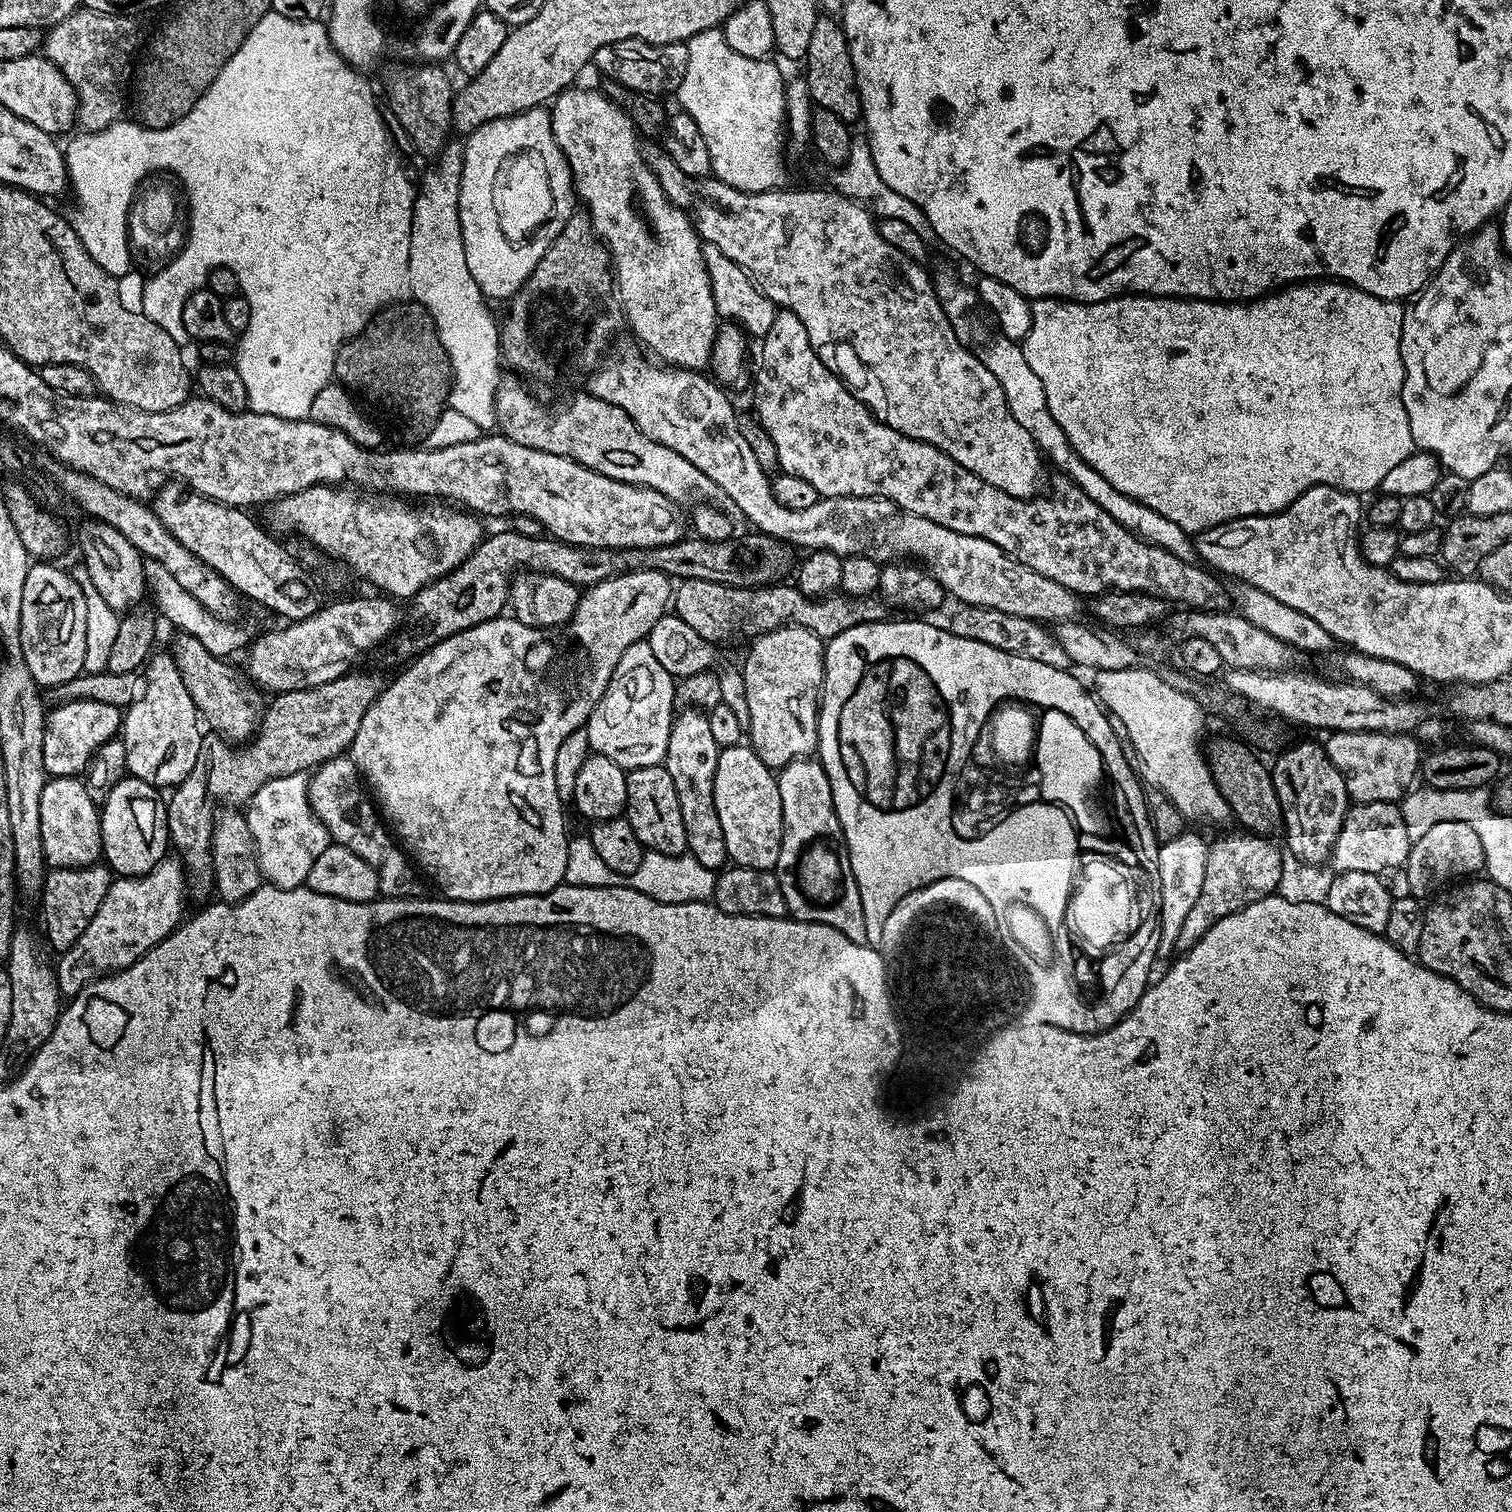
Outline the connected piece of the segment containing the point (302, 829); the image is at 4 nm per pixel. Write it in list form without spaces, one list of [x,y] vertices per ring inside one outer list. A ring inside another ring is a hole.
[[[303,772],[274,778],[259,788],[246,804],[261,877],[275,888],[301,887],[310,874],[310,866],[314,866],[318,854],[322,854],[330,843],[326,826],[310,806],[308,781],[309,777]]]

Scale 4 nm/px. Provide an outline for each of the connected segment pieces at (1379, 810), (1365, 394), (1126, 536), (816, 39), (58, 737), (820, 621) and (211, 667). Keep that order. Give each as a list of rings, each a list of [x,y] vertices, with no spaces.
[[[1396,802],[1353,803],[1344,815],[1342,830],[1332,847],[1333,873],[1362,870],[1362,874],[1379,876],[1389,866],[1405,867],[1413,840],[1406,834],[1406,822]]]
[[[1325,278],[1323,280],[1314,280],[1311,282],[1297,282],[1281,287],[1275,294],[1262,296],[1258,300],[1249,300],[1247,302],[1221,302],[1218,300],[1182,300],[1179,296],[1137,296],[1129,294],[1126,296],[1115,296],[1102,302],[1093,304],[1078,304],[1074,300],[1062,300],[1059,298],[1036,298],[1031,301],[1032,321],[1030,330],[1023,338],[1022,351],[1030,370],[1038,374],[1038,379],[1042,382],[1042,390],[1046,390],[1046,406],[1050,406],[1050,414],[1058,426],[1070,440],[1070,446],[1082,459],[1114,490],[1134,498],[1138,503],[1144,503],[1164,518],[1168,518],[1175,525],[1180,526],[1182,530],[1189,534],[1205,532],[1219,524],[1225,524],[1231,520],[1237,520],[1243,516],[1272,516],[1275,512],[1282,512],[1289,508],[1297,498],[1306,490],[1310,490],[1319,484],[1325,484],[1331,488],[1337,488],[1343,492],[1355,492],[1365,494],[1364,492],[1375,493],[1380,487],[1382,478],[1386,478],[1386,473],[1394,470],[1402,458],[1411,456],[1414,451],[1412,435],[1410,434],[1410,422],[1406,418],[1406,406],[1402,402],[1402,386],[1404,385],[1404,363],[1402,362],[1402,350],[1400,349],[1400,339],[1402,338],[1402,322],[1406,311],[1403,303],[1395,300],[1383,300],[1374,298],[1374,294],[1366,294],[1366,290],[1358,290],[1352,284],[1346,284],[1343,280],[1334,280]]]
[[[783,310],[777,311],[774,318],[773,325],[770,330],[762,338],[764,344],[760,348],[760,369],[756,372],[756,409],[755,415],[758,417],[761,426],[769,434],[770,439],[774,442],[774,447],[777,450],[779,471],[789,472],[798,478],[806,478],[806,482],[810,482],[810,486],[814,486],[817,497],[823,498],[826,496],[880,496],[883,500],[893,500],[899,508],[903,508],[905,512],[910,514],[918,514],[922,518],[930,518],[930,522],[938,522],[938,526],[946,526],[946,530],[958,530],[958,534],[970,534],[978,538],[986,538],[986,542],[994,542],[994,546],[998,546],[1006,554],[1010,554],[1018,562],[1022,562],[1026,566],[1030,566],[1030,570],[1034,570],[1038,574],[1046,574],[1046,578],[1054,578],[1054,582],[1058,582],[1062,586],[1066,586],[1071,592],[1075,592],[1084,598],[1091,598],[1099,596],[1102,592],[1115,590],[1117,592],[1145,592],[1151,596],[1161,596],[1162,599],[1171,602],[1176,606],[1187,606],[1192,610],[1224,610],[1229,607],[1230,596],[1219,584],[1221,581],[1217,579],[1211,571],[1205,567],[1199,566],[1197,563],[1188,563],[1179,560],[1174,554],[1165,549],[1158,548],[1155,545],[1148,543],[1147,540],[1140,539],[1135,533],[1129,529],[1122,527],[1118,522],[1106,514],[1098,502],[1091,500],[1084,491],[1072,483],[1067,478],[1060,478],[1057,482],[1056,488],[1060,491],[1060,496],[1044,496],[1045,494],[1037,495],[1031,500],[1019,500],[1010,494],[1006,494],[1002,490],[998,490],[994,486],[990,486],[986,482],[982,482],[982,478],[978,478],[974,474],[970,474],[962,466],[958,466],[952,459],[949,458],[942,450],[938,450],[929,444],[923,444],[917,440],[906,438],[902,434],[898,434],[898,430],[893,428],[885,428],[881,420],[873,416],[872,411],[868,409],[863,402],[856,396],[855,391],[850,390],[827,368],[826,365],[820,361],[820,356],[817,349],[810,342],[810,338],[806,334],[806,326],[802,326],[802,322],[798,322],[798,318],[792,312]]]
[[[830,16],[817,17],[804,59],[804,79],[817,107],[830,110],[847,124],[854,124],[854,121],[857,123],[862,116],[860,94],[855,89],[856,75],[843,27],[833,20],[835,19]]]
[[[90,700],[71,701],[53,707],[44,722],[42,760],[44,771],[49,777],[79,777],[87,769],[92,756],[108,740],[121,731],[122,712],[115,704]]]
[[[684,578],[681,584],[674,588],[674,612],[680,616],[687,626],[696,630],[702,638],[711,642],[728,640],[735,632],[745,632],[748,638],[761,636],[763,632],[778,630],[779,628],[805,628],[818,634],[821,640],[832,640],[842,630],[850,630],[854,626],[873,624],[879,620],[887,620],[890,616],[890,605],[879,595],[871,596],[845,596],[843,594],[829,594],[826,596],[807,596],[799,587],[788,584],[772,584],[769,588],[756,588],[751,592],[748,588],[727,588],[719,584],[716,578]]]
[[[180,634],[170,645],[170,651],[176,658],[182,680],[186,682],[186,690],[190,690],[196,710],[206,721],[207,727],[209,724],[213,733],[237,746],[251,741],[264,716],[266,699],[264,700],[265,693],[257,688],[247,671],[240,669],[239,672],[234,665],[228,664],[232,662],[210,654],[210,650],[206,650],[198,638],[187,634]]]

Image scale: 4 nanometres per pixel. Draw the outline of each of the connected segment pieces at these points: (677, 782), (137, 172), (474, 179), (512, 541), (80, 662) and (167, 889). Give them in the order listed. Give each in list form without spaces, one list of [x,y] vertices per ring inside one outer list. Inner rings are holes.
[[[684,706],[675,713],[663,765],[678,793],[682,826],[686,826],[687,855],[698,858],[702,866],[713,870],[723,869],[729,863],[722,822],[718,822],[718,810],[714,810],[714,774],[718,770],[720,749],[718,742],[714,742],[707,711]]]
[[[270,10],[270,11],[269,11],[269,12],[267,12],[267,14],[265,14],[265,15],[264,15],[264,16],[263,16],[263,17],[262,17],[262,19],[260,19],[260,21],[259,21],[259,22],[258,22],[258,26],[254,26],[254,30],[250,30],[250,34],[249,34],[249,35],[248,35],[248,36],[247,36],[247,37],[246,37],[246,39],[244,39],[244,41],[243,41],[243,42],[242,42],[242,46],[241,46],[241,47],[240,47],[240,49],[239,49],[239,50],[237,50],[237,51],[236,51],[236,52],[235,52],[235,54],[233,54],[233,55],[232,55],[232,57],[230,57],[230,59],[228,59],[228,61],[227,61],[227,62],[226,62],[226,66],[222,66],[222,70],[221,70],[221,71],[220,71],[220,73],[219,73],[219,74],[218,74],[218,78],[214,78],[214,82],[213,82],[213,83],[212,83],[212,85],[210,85],[210,87],[209,87],[209,88],[208,88],[208,89],[207,89],[207,90],[206,90],[206,94],[202,94],[202,98],[201,98],[201,99],[200,99],[200,100],[199,100],[199,101],[198,101],[198,103],[197,103],[197,104],[195,104],[195,106],[193,106],[193,107],[192,107],[192,109],[191,109],[191,110],[190,110],[190,114],[186,114],[186,115],[185,115],[185,116],[183,116],[183,118],[182,118],[182,119],[180,119],[180,120],[179,120],[179,121],[178,121],[178,122],[177,122],[177,124],[172,124],[172,125],[170,125],[170,127],[168,127],[168,128],[146,128],[146,127],[144,127],[144,125],[143,125],[143,124],[141,124],[141,123],[139,123],[139,122],[133,122],[133,121],[132,121],[132,120],[131,120],[131,119],[129,119],[129,120],[130,120],[130,121],[128,121],[128,118],[121,118],[121,119],[119,119],[119,120],[117,120],[117,121],[116,121],[116,123],[115,123],[115,124],[111,124],[111,125],[110,125],[110,126],[109,126],[109,127],[108,127],[108,128],[103,128],[103,129],[102,129],[102,130],[98,130],[98,131],[97,131],[97,132],[85,132],[85,131],[81,131],[81,132],[80,132],[80,133],[79,133],[79,135],[80,135],[80,136],[76,136],[76,137],[74,137],[74,138],[73,138],[73,140],[72,140],[72,141],[70,141],[70,142],[69,142],[69,144],[66,144],[66,147],[65,147],[65,148],[64,148],[64,161],[65,161],[65,162],[66,162],[66,166],[67,166],[67,167],[68,167],[68,182],[69,182],[69,185],[70,185],[70,192],[73,192],[73,194],[74,194],[74,195],[76,195],[76,220],[75,220],[75,219],[74,219],[74,227],[75,227],[75,229],[76,229],[76,233],[77,233],[77,234],[78,234],[78,238],[79,238],[79,239],[80,239],[80,241],[81,241],[81,242],[82,242],[82,246],[86,246],[86,250],[87,250],[87,251],[88,251],[88,253],[89,253],[89,254],[90,254],[90,258],[94,258],[94,262],[98,262],[98,263],[99,263],[99,264],[100,264],[100,265],[101,265],[101,266],[102,266],[102,270],[106,270],[106,271],[107,271],[107,272],[108,272],[108,273],[109,273],[109,274],[110,274],[110,275],[112,275],[112,276],[115,276],[115,277],[117,277],[117,278],[123,278],[123,276],[124,276],[124,275],[126,275],[126,274],[127,274],[127,272],[128,272],[128,267],[133,267],[133,264],[134,264],[134,262],[133,262],[133,260],[132,260],[132,259],[131,259],[131,258],[130,258],[130,254],[129,254],[129,253],[128,253],[128,252],[124,252],[124,208],[128,208],[128,196],[132,196],[132,184],[136,184],[136,180],[140,180],[140,176],[144,176],[144,172],[148,172],[148,168],[170,168],[170,166],[174,166],[174,164],[178,164],[178,162],[180,162],[180,150],[184,150],[184,148],[186,148],[186,176],[188,176],[188,188],[192,188],[192,202],[194,202],[194,204],[196,204],[196,206],[198,206],[198,238],[196,238],[196,244],[194,244],[194,250],[192,250],[192,256],[190,256],[190,260],[188,260],[188,262],[184,262],[184,264],[182,264],[182,268],[180,268],[180,270],[176,270],[176,272],[174,272],[174,274],[170,274],[170,272],[167,272],[167,271],[166,271],[166,270],[170,270],[170,266],[174,266],[174,262],[173,262],[173,260],[171,260],[171,259],[169,259],[169,260],[168,260],[168,261],[167,261],[167,263],[165,263],[165,265],[164,265],[164,267],[163,267],[163,268],[161,268],[161,269],[159,269],[159,271],[157,271],[157,272],[156,272],[156,273],[155,273],[155,274],[152,274],[152,275],[156,275],[156,276],[152,276],[152,277],[150,277],[150,278],[149,278],[149,280],[148,280],[148,285],[146,285],[146,286],[145,286],[145,288],[144,288],[144,297],[142,297],[142,298],[141,298],[141,300],[140,300],[140,304],[141,304],[141,305],[140,305],[140,304],[139,304],[139,307],[140,307],[140,308],[141,308],[141,309],[142,309],[142,311],[143,311],[143,313],[144,313],[144,315],[146,315],[146,316],[148,316],[148,317],[149,317],[149,318],[150,318],[150,322],[154,322],[154,323],[155,323],[155,324],[157,324],[157,325],[158,325],[158,326],[162,326],[162,330],[166,330],[166,334],[170,334],[170,335],[171,335],[171,336],[176,336],[176,335],[177,335],[177,334],[180,334],[180,333],[183,333],[183,331],[184,331],[184,323],[183,323],[183,322],[182,322],[182,310],[183,310],[183,309],[184,309],[184,303],[186,303],[186,302],[187,302],[187,300],[189,300],[189,299],[190,299],[190,298],[191,298],[191,297],[192,297],[192,296],[193,296],[193,294],[194,294],[194,293],[195,293],[195,292],[198,292],[198,291],[201,291],[201,289],[203,289],[203,288],[204,288],[204,287],[205,287],[205,285],[207,285],[207,282],[208,282],[208,277],[209,277],[209,276],[210,276],[210,275],[211,275],[211,273],[212,273],[212,272],[213,272],[213,271],[215,271],[215,269],[216,269],[216,268],[229,268],[229,269],[230,269],[230,270],[232,270],[232,271],[233,271],[233,274],[234,274],[234,276],[236,276],[236,278],[237,278],[237,282],[238,282],[238,284],[239,284],[239,291],[240,291],[240,292],[241,292],[241,293],[242,293],[242,295],[243,295],[243,297],[244,297],[244,298],[245,298],[245,299],[247,299],[247,300],[248,300],[248,301],[249,301],[249,304],[250,304],[250,314],[251,314],[251,315],[252,315],[252,325],[251,325],[251,327],[252,327],[252,328],[253,328],[253,329],[255,329],[255,331],[256,331],[256,330],[258,330],[258,331],[260,331],[260,333],[258,333],[258,334],[257,334],[257,336],[252,336],[252,335],[249,335],[249,336],[248,336],[248,337],[247,337],[247,339],[248,339],[248,338],[249,338],[249,340],[248,340],[248,349],[246,349],[246,350],[245,350],[245,352],[244,352],[244,353],[242,353],[242,354],[241,354],[241,356],[240,356],[240,362],[239,362],[239,361],[238,361],[238,369],[239,369],[239,372],[240,372],[240,374],[241,374],[241,376],[242,376],[242,381],[243,381],[243,385],[244,385],[244,386],[246,386],[246,398],[247,398],[247,399],[248,399],[248,405],[247,405],[247,407],[248,407],[248,408],[249,408],[249,409],[251,409],[251,411],[253,411],[253,412],[257,412],[257,413],[258,413],[258,414],[274,414],[274,418],[286,418],[286,419],[287,419],[287,420],[306,420],[306,419],[309,419],[309,417],[310,417],[310,406],[314,406],[314,394],[318,394],[318,390],[322,390],[322,389],[323,389],[323,388],[324,388],[324,387],[326,387],[326,386],[327,386],[327,385],[328,385],[328,383],[329,383],[329,382],[330,382],[330,381],[331,381],[331,380],[332,380],[332,379],[333,379],[333,376],[334,376],[334,362],[335,362],[335,361],[336,361],[336,355],[337,355],[337,354],[338,354],[338,350],[339,350],[339,349],[340,349],[340,347],[341,347],[341,346],[342,346],[342,345],[343,345],[343,344],[344,344],[344,343],[345,343],[345,342],[346,342],[346,341],[348,341],[348,340],[350,340],[350,339],[352,339],[352,337],[353,337],[353,336],[357,336],[357,334],[358,334],[358,333],[360,333],[360,331],[362,331],[362,329],[363,329],[363,328],[364,328],[364,327],[366,327],[366,326],[367,326],[367,325],[368,325],[368,324],[369,324],[369,322],[370,322],[370,321],[371,321],[371,320],[372,320],[372,317],[373,317],[373,316],[375,316],[375,315],[376,315],[376,313],[377,313],[377,312],[379,312],[379,311],[380,311],[380,309],[382,309],[382,308],[386,308],[386,307],[388,307],[388,305],[389,305],[389,304],[399,304],[399,303],[401,303],[401,302],[404,302],[404,301],[407,301],[407,300],[408,300],[408,299],[409,299],[409,297],[411,297],[411,295],[412,295],[412,288],[411,288],[411,286],[410,286],[410,282],[409,282],[409,281],[408,281],[408,278],[407,278],[407,267],[408,267],[408,265],[409,265],[409,263],[410,263],[410,230],[411,230],[411,214],[412,214],[412,211],[413,211],[413,210],[414,210],[414,204],[415,204],[415,200],[416,200],[416,196],[417,196],[417,189],[418,189],[418,188],[417,188],[417,185],[416,185],[416,184],[415,184],[415,183],[414,183],[414,180],[413,180],[413,184],[412,184],[412,180],[411,180],[411,178],[410,178],[410,177],[408,177],[408,172],[407,172],[407,170],[406,170],[406,169],[404,169],[404,160],[403,160],[403,158],[402,158],[402,157],[400,157],[400,152],[399,152],[399,150],[398,150],[398,149],[396,149],[396,140],[395,140],[395,138],[394,138],[394,137],[392,137],[392,132],[391,132],[391,130],[390,130],[390,129],[388,129],[388,124],[389,124],[389,121],[388,121],[388,120],[387,120],[387,119],[386,119],[386,116],[385,116],[385,113],[384,113],[384,112],[383,112],[383,111],[382,111],[382,108],[381,108],[381,112],[382,112],[382,113],[380,113],[380,108],[379,108],[379,106],[378,106],[378,105],[376,105],[376,96],[375,96],[375,94],[374,94],[374,93],[372,93],[372,88],[371,88],[371,86],[370,86],[370,85],[368,85],[368,84],[367,84],[367,82],[366,82],[366,81],[364,81],[364,80],[363,80],[363,78],[362,78],[362,77],[360,77],[360,76],[363,76],[363,75],[361,75],[361,73],[360,73],[360,72],[359,72],[359,71],[357,71],[357,69],[355,69],[355,68],[353,68],[353,67],[352,67],[352,65],[350,65],[350,64],[347,64],[347,62],[345,62],[345,61],[344,61],[344,59],[343,59],[343,58],[341,58],[341,57],[340,57],[340,56],[339,56],[339,54],[337,54],[337,53],[336,53],[336,52],[335,52],[335,50],[334,50],[334,49],[333,49],[333,48],[332,48],[332,43],[331,43],[331,42],[330,42],[330,38],[329,38],[329,37],[328,37],[328,29],[327,29],[327,27],[325,27],[325,25],[324,25],[324,24],[323,24],[323,23],[321,23],[321,21],[320,21],[320,20],[295,20],[295,19],[294,19],[294,18],[282,18],[282,14],[278,14],[278,13],[277,13],[277,12],[273,12],[273,11],[271,11],[271,10]]]
[[[547,107],[531,108],[506,118],[498,118],[494,122],[486,122],[478,126],[473,132],[467,133],[464,140],[465,160],[462,166],[461,192],[458,194],[458,218],[461,219],[462,242],[465,246],[466,263],[470,274],[481,288],[481,293],[489,301],[499,296],[511,298],[518,289],[530,278],[534,266],[542,262],[542,254],[550,250],[554,238],[562,234],[564,221],[573,216],[578,208],[576,183],[570,170],[570,162],[562,154],[558,142],[552,133],[552,114]],[[530,143],[537,144],[543,151],[551,169],[551,183],[554,185],[556,195],[556,208],[558,218],[555,224],[533,243],[533,247],[523,247],[518,250],[518,240],[508,240],[502,235],[502,226],[495,226],[496,216],[490,190],[490,178],[497,163],[506,154],[514,155],[514,150],[528,148]]]
[[[752,530],[749,533],[741,540],[733,538],[713,542],[685,538],[676,544],[653,548],[581,548],[555,538],[535,540],[520,532],[485,535],[475,551],[449,576],[427,584],[419,594],[411,597],[410,604],[416,611],[416,640],[412,636],[402,637],[396,644],[396,652],[407,658],[415,657],[421,650],[431,648],[440,640],[501,615],[509,603],[508,590],[512,587],[512,581],[521,570],[557,576],[584,590],[606,578],[619,576],[621,572],[658,570],[669,574],[720,574],[716,572],[780,571],[788,562],[788,556],[784,553],[785,545],[762,532]]]
[[[52,562],[33,563],[22,590],[22,654],[30,674],[41,686],[70,682],[84,672],[86,658],[86,598],[78,582],[56,566]]]
[[[172,854],[165,855],[158,866],[144,876],[113,879],[106,898],[102,898],[98,906],[98,914],[90,918],[90,926],[86,926],[78,942],[55,961],[61,997],[74,997],[88,984],[130,967],[154,945],[175,932],[185,915],[184,892],[186,896],[186,869]]]

